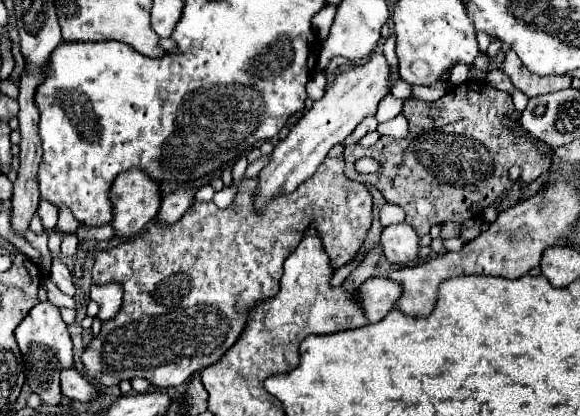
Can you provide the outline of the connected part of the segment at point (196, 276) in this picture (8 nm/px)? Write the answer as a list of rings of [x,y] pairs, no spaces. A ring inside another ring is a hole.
[[[339,143],[339,145],[335,145],[335,147],[329,151],[327,159],[325,159],[323,165],[319,167],[319,171],[315,171],[315,175],[311,175],[311,179],[307,179],[305,183],[301,183],[301,185],[299,185],[293,193],[289,193],[289,195],[277,195],[277,197],[267,205],[267,209],[265,209],[261,215],[253,209],[253,199],[251,199],[253,193],[255,193],[255,187],[257,187],[257,179],[245,179],[245,177],[243,177],[243,181],[241,181],[241,185],[239,185],[239,193],[237,193],[237,197],[235,197],[235,205],[237,205],[239,209],[233,209],[233,207],[219,209],[215,203],[205,203],[205,201],[193,203],[193,205],[189,207],[189,211],[187,211],[177,223],[173,223],[171,227],[151,225],[149,229],[145,229],[145,231],[143,231],[141,235],[137,235],[135,239],[125,241],[125,243],[119,243],[117,247],[113,247],[113,249],[109,249],[109,251],[101,251],[101,253],[95,257],[93,281],[95,281],[95,283],[119,281],[119,283],[123,283],[123,287],[125,287],[125,295],[123,295],[123,305],[121,305],[119,313],[117,313],[111,321],[105,321],[105,323],[103,323],[101,333],[99,333],[97,337],[93,337],[93,341],[89,343],[89,347],[83,351],[81,361],[83,361],[85,373],[87,373],[95,383],[105,385],[105,387],[113,387],[113,385],[119,385],[121,381],[131,381],[131,379],[135,379],[135,377],[143,377],[143,379],[151,381],[151,385],[155,385],[155,387],[159,387],[159,389],[171,389],[171,387],[183,385],[185,381],[191,379],[191,375],[199,373],[201,369],[205,369],[205,367],[217,363],[217,361],[223,357],[223,353],[237,341],[239,333],[243,331],[243,325],[245,325],[249,307],[253,307],[253,305],[255,305],[259,299],[263,299],[263,297],[273,297],[273,295],[279,291],[279,279],[281,279],[281,275],[283,275],[283,261],[287,259],[289,253],[295,251],[295,247],[297,247],[299,241],[303,239],[303,231],[307,229],[307,225],[309,225],[311,221],[315,223],[315,227],[317,227],[317,231],[319,231],[319,235],[321,235],[321,239],[323,239],[323,245],[325,245],[325,251],[327,251],[329,257],[331,257],[331,263],[333,263],[335,267],[341,267],[341,265],[345,265],[347,261],[351,261],[351,259],[357,255],[357,251],[359,251],[359,247],[361,247],[361,243],[363,243],[363,239],[365,239],[365,235],[367,235],[367,231],[369,231],[369,227],[371,227],[371,203],[373,203],[373,201],[371,201],[371,195],[369,195],[367,187],[365,187],[363,183],[357,183],[357,181],[347,179],[343,171],[345,171],[343,143]]]

